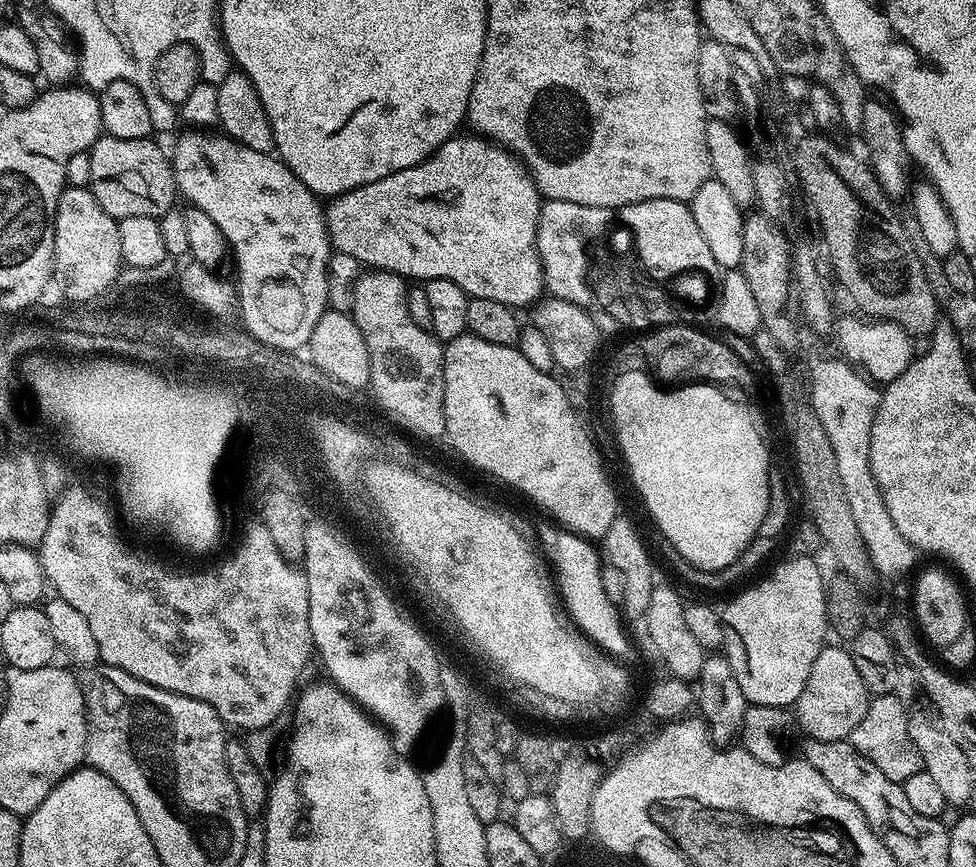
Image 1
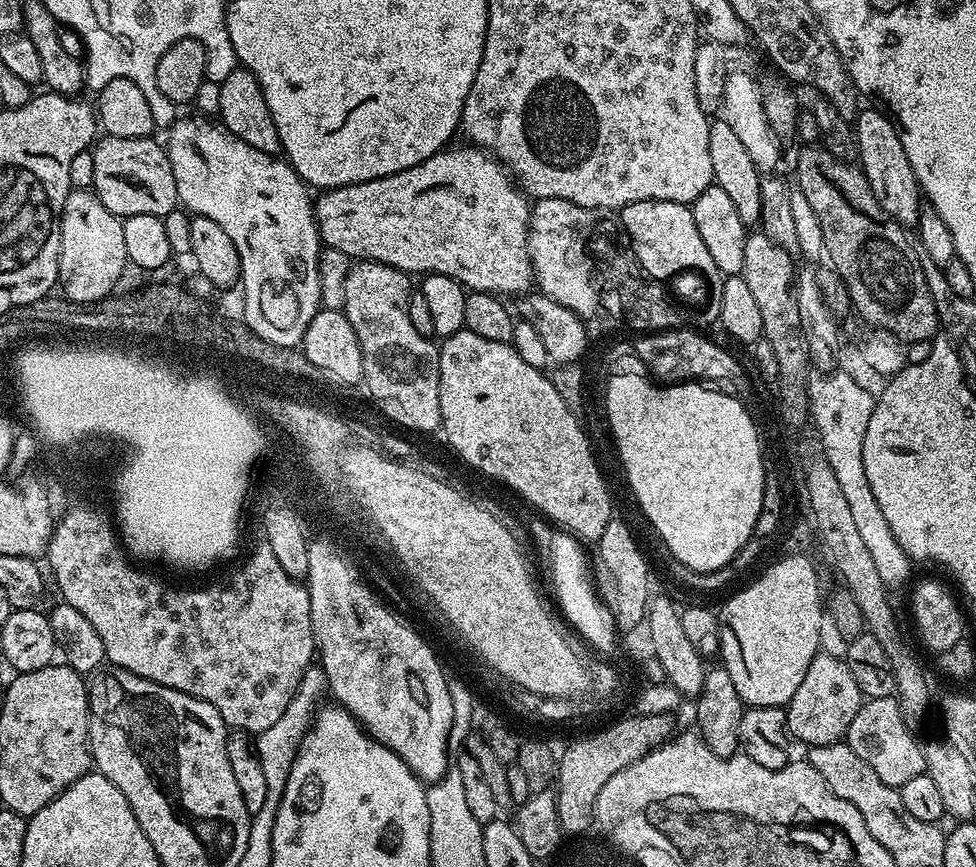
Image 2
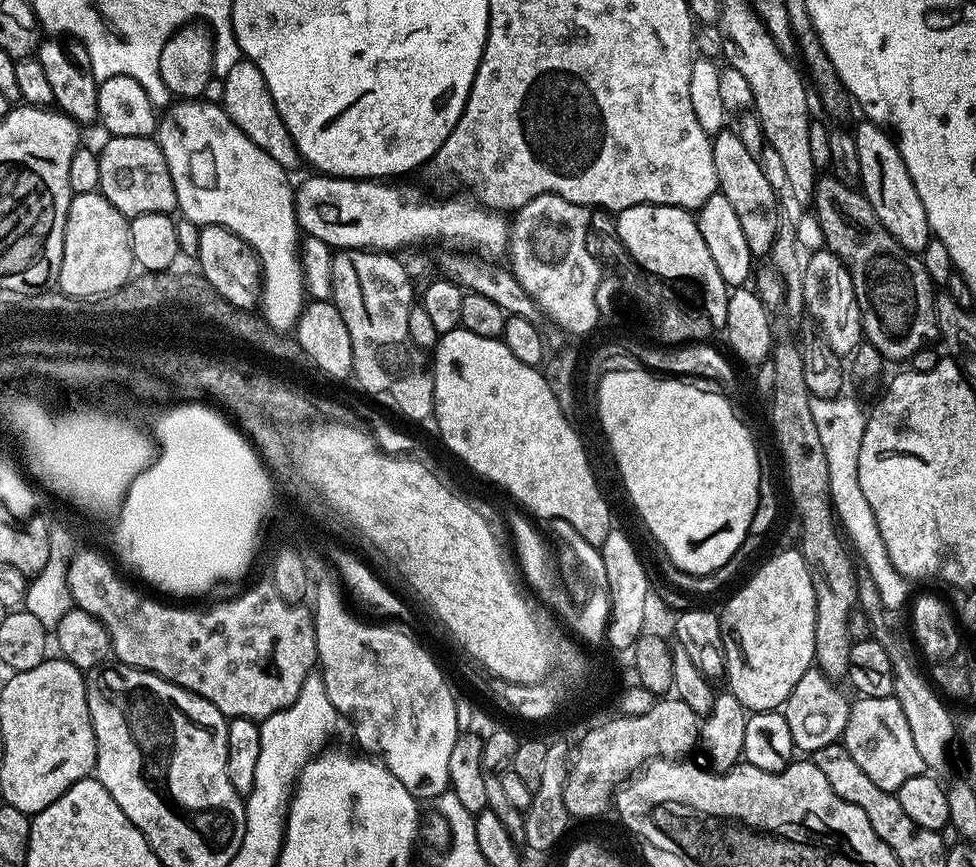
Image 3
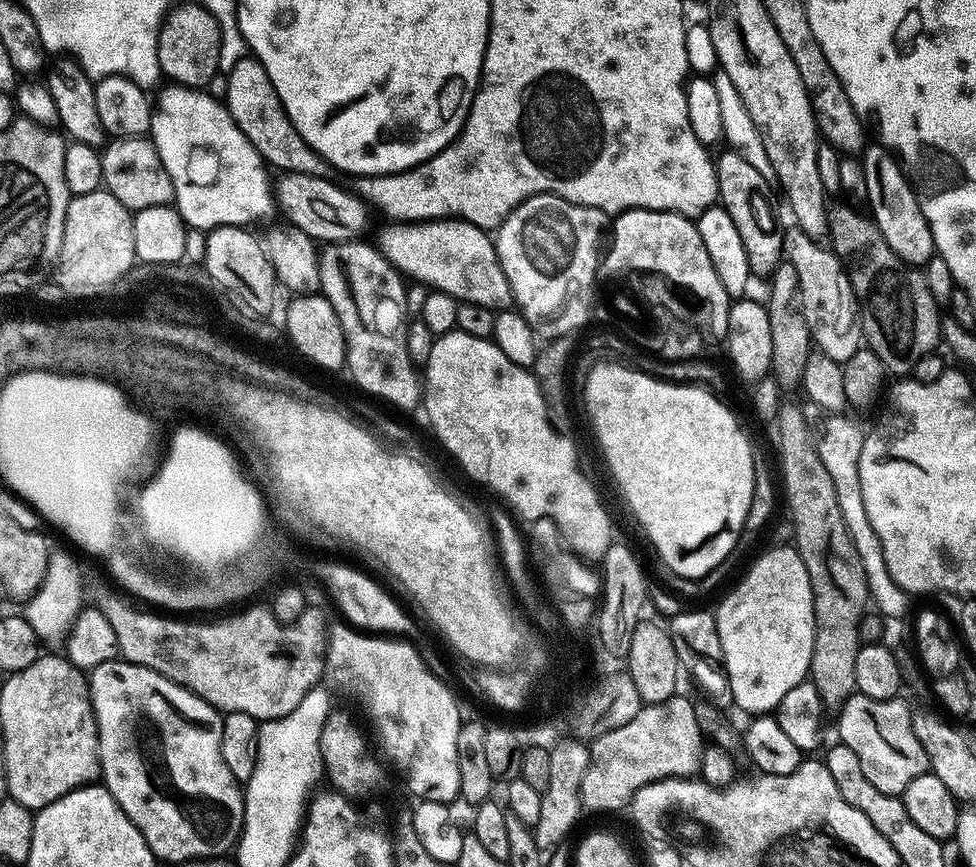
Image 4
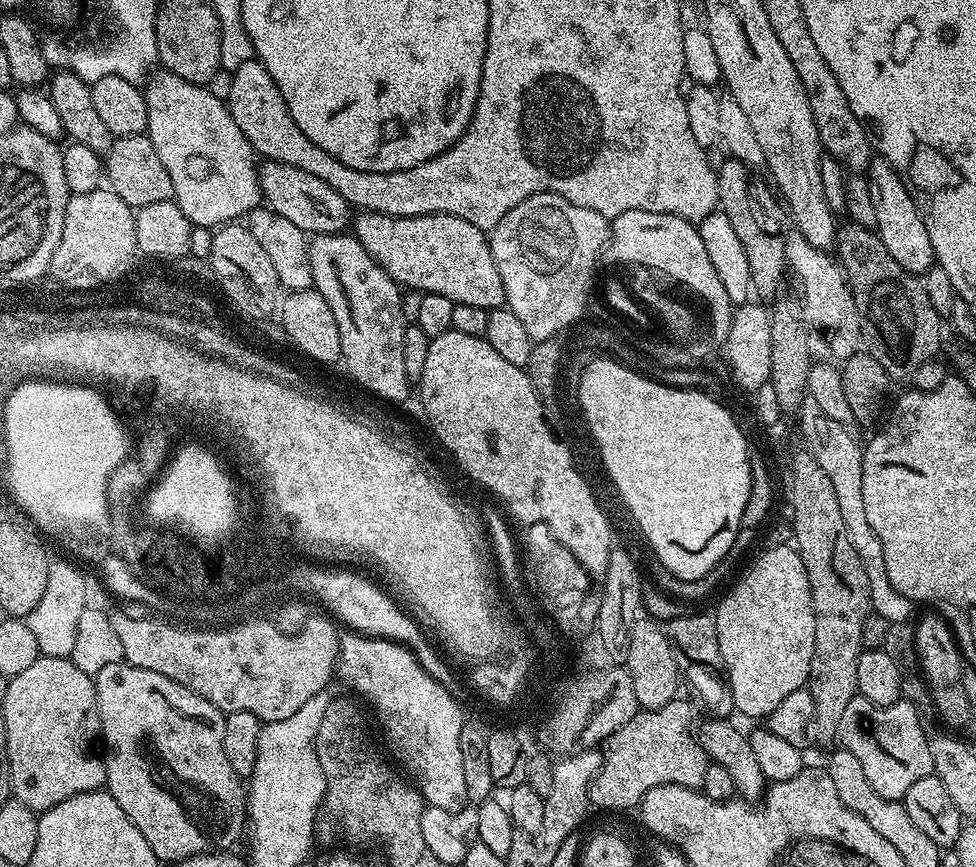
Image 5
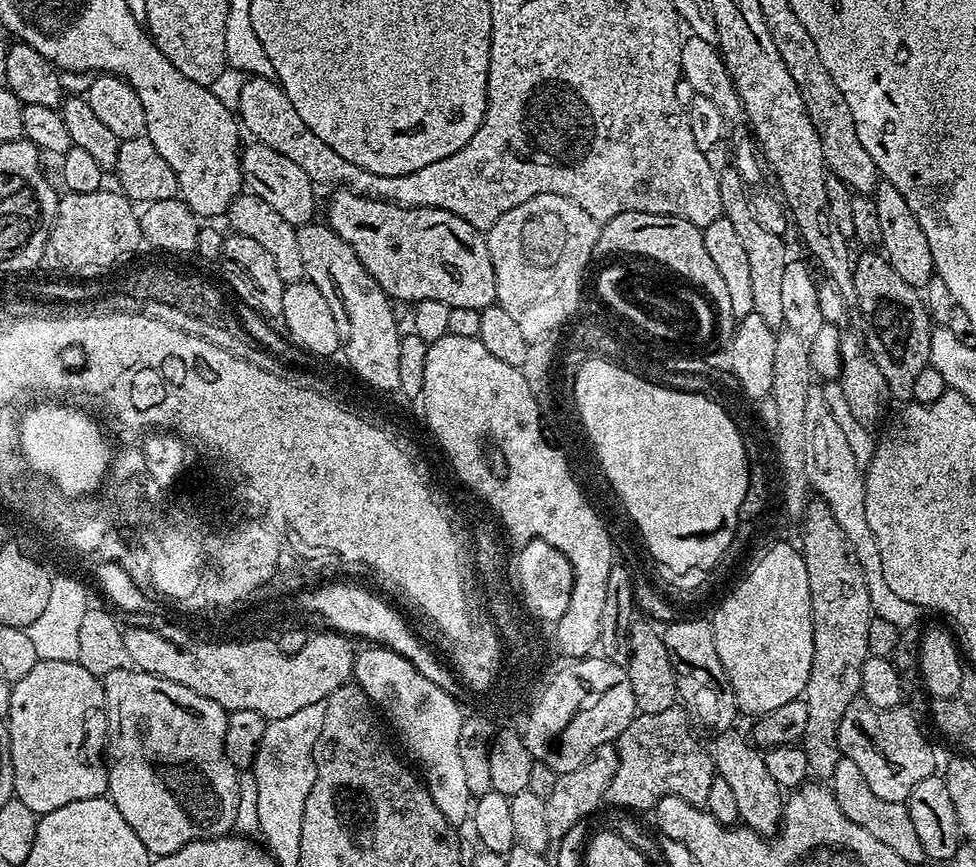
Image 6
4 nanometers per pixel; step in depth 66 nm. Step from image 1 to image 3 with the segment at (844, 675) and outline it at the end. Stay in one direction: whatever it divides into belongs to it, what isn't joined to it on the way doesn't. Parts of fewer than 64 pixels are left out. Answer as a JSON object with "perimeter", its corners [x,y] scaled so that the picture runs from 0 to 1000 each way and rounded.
{"perimeter":[[[833,768],[826,773],[826,777],[822,777],[818,791],[814,791],[814,796],[809,796],[809,805],[801,814],[803,827],[805,828],[805,837],[809,837],[809,851],[813,859],[817,864],[820,863],[821,869],[831,870],[842,865],[842,860],[850,860],[858,857],[864,850],[867,842],[867,833],[869,832],[869,821],[871,818],[870,804],[865,804],[865,798],[860,794],[858,785],[850,781],[839,768]]]}

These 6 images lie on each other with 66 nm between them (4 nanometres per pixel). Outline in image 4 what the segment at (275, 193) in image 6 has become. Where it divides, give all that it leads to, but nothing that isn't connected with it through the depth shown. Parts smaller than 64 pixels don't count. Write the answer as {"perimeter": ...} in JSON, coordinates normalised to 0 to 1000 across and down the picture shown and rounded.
{"perimeter":[[[309,198],[288,202],[283,217],[284,230],[291,238],[300,264],[313,268],[324,279],[347,279],[372,273],[377,258],[374,232],[364,220],[347,217],[340,205],[313,203]]]}

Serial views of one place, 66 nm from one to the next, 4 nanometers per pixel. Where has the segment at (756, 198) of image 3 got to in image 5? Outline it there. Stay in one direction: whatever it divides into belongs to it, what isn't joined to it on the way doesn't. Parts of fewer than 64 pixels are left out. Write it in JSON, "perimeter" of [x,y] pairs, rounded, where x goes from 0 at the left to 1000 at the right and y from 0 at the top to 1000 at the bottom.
{"perimeter":[[[743,182],[733,195],[736,215],[736,242],[748,251],[756,276],[760,279],[760,288],[764,288],[764,302],[768,302],[768,321],[772,338],[780,347],[794,347],[799,336],[799,326],[803,323],[803,314],[807,309],[805,292],[802,287],[803,272],[794,272],[789,264],[783,263],[775,240],[770,236],[770,203],[767,193],[758,185]]]}

